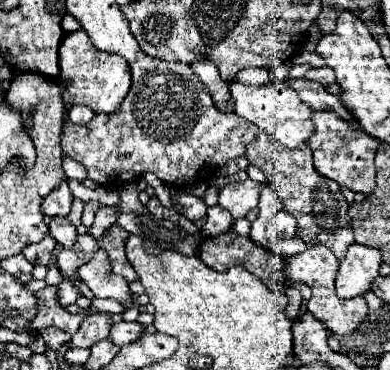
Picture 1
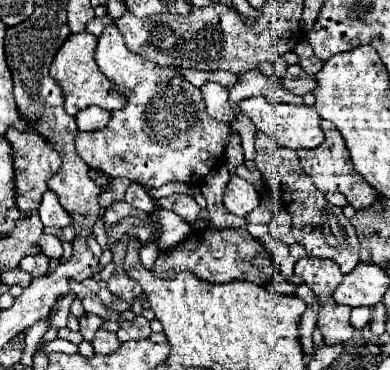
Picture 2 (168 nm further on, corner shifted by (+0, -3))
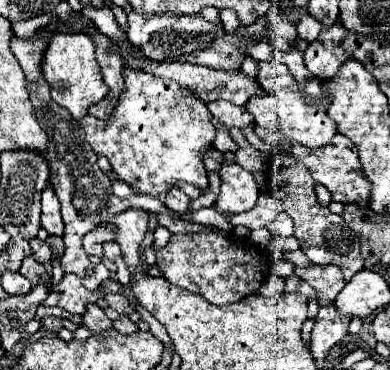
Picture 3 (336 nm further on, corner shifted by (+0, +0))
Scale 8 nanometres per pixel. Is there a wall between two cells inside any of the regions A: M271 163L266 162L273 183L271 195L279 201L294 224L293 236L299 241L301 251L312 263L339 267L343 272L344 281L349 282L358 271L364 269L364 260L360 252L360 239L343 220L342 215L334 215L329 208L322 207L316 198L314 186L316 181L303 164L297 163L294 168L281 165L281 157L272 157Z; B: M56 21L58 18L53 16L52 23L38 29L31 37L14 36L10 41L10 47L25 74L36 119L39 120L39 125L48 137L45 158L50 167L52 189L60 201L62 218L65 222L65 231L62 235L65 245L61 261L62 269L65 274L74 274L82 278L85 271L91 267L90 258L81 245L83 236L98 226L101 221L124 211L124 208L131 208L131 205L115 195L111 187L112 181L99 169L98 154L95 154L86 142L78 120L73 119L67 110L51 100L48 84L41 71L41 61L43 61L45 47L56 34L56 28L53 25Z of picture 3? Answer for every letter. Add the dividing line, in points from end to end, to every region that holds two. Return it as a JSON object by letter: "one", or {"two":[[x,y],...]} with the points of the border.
{"A":"one","B":"one"}

